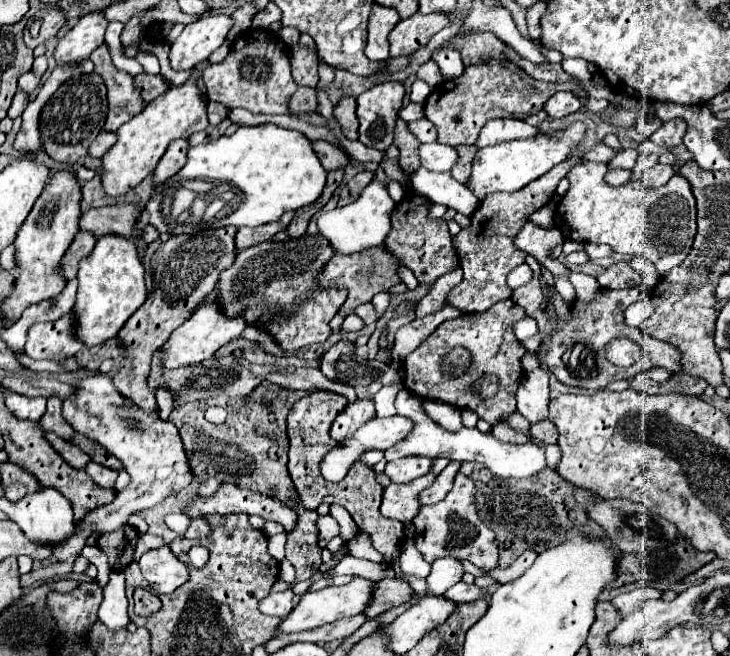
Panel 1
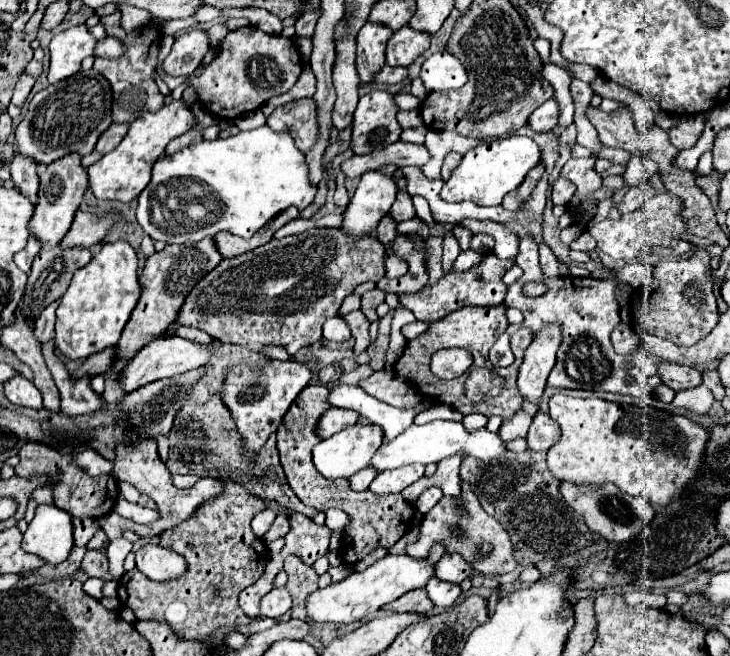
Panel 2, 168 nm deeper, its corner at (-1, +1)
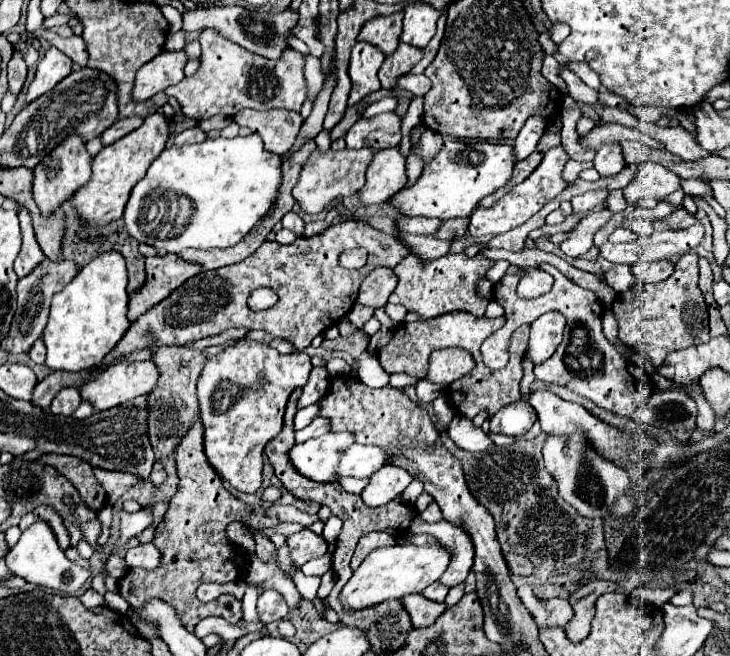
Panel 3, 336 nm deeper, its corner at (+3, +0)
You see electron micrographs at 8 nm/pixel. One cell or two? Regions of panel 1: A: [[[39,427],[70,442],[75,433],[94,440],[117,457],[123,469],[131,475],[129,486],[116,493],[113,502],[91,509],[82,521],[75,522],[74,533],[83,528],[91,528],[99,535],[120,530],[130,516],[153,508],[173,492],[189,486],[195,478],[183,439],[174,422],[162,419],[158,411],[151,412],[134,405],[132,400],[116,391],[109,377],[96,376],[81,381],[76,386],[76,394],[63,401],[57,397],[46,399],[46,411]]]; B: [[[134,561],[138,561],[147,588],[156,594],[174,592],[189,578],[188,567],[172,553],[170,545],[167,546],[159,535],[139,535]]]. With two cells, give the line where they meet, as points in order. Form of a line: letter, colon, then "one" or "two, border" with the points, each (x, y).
A: two, border (62, 401), (62, 417), (76, 432)
B: two, border (165, 545), (145, 551), (138, 560)

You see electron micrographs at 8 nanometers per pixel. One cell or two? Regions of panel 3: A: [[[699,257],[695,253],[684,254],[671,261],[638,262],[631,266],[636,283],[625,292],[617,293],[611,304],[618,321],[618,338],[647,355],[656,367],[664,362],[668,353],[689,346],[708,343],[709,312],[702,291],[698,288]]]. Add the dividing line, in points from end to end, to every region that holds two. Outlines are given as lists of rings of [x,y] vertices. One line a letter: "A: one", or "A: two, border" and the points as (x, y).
A: two, border (673, 262), (671, 273), (666, 278), (654, 282), (636, 281)

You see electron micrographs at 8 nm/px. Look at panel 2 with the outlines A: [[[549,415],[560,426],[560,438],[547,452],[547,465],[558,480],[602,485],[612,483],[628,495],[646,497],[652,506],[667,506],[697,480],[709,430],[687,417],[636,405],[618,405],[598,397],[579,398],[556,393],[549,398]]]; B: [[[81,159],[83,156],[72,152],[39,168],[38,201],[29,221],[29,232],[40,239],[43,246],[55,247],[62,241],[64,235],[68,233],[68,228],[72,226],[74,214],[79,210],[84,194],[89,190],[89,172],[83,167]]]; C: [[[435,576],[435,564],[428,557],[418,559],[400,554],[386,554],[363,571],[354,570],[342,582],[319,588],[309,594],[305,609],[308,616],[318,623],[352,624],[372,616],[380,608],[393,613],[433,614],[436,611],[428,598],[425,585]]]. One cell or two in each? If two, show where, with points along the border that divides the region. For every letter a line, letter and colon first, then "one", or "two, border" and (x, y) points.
A: one
B: one
C: two, border (424, 588), (412, 589), (402, 596), (387, 602), (381, 608)

